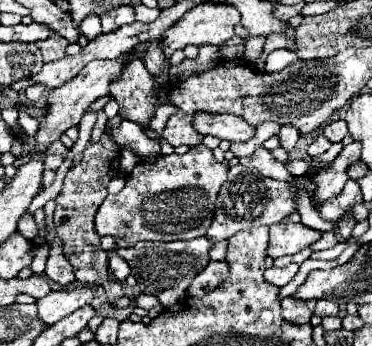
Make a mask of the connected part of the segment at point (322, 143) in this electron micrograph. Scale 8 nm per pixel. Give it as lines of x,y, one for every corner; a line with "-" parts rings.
319,136
311,146
309,146
309,156
311,158
317,158
317,156
321,156
321,154
325,154
327,152
327,148
331,146
331,142
325,138
325,136

